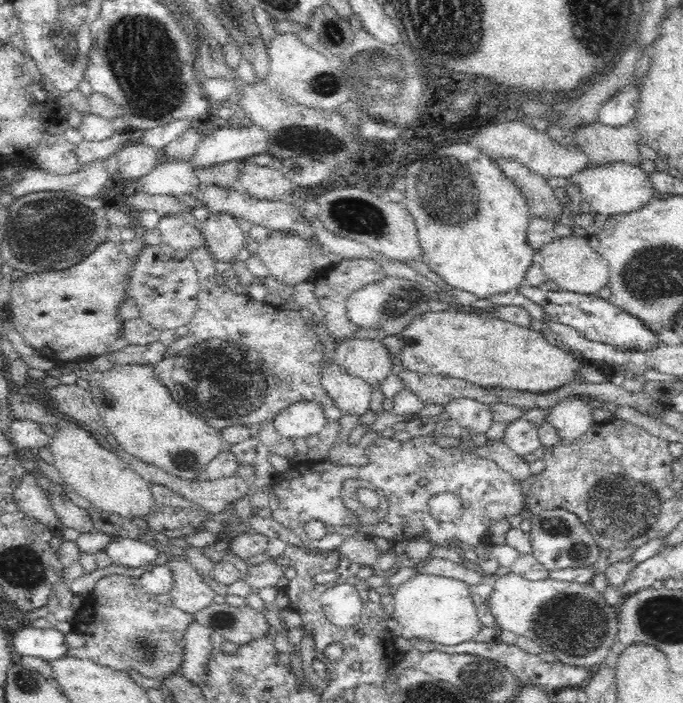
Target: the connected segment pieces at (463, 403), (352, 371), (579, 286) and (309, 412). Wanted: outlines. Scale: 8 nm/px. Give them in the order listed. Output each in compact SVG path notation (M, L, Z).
M456 398L445 405L446 416L454 420L460 427L477 434L485 434L495 422L490 406L471 400Z
M344 339L336 344L334 354L344 373L364 379L372 388L392 373L390 350L381 340Z
M569 235L561 239L555 238L538 251L537 259L547 280L556 282L562 291L596 295L602 287L609 284L608 261L594 251L588 237Z
M296 402L280 412L273 424L278 433L295 440L318 435L329 422L326 412L318 402Z

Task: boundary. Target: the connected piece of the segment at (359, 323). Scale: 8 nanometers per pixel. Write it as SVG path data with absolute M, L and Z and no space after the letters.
M386 276L380 282L366 283L348 297L346 317L358 328L382 328L391 336L402 332L415 316L429 311L428 301L432 298L434 292L422 284Z

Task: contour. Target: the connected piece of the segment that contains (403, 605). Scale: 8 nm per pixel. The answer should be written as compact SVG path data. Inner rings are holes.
M417 573L397 588L393 598L393 618L403 626L409 638L456 646L456 644L474 640L477 632L483 627L482 622L478 619L478 610L470 597L470 585L458 579Z

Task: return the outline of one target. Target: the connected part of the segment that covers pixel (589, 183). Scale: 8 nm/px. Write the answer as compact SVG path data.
M626 162L606 163L595 167L587 166L568 177L568 180L572 184L577 184L583 201L590 203L593 213L604 216L630 214L634 210L640 210L657 193L647 172L640 168L640 165Z

